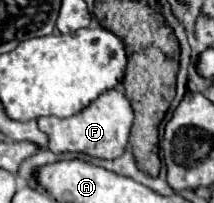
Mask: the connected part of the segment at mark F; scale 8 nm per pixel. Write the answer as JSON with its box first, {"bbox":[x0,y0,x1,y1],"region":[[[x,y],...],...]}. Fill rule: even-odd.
{"bbox":[37,88,133,160],"region":[[[113,88],[111,92],[103,92],[95,104],[87,106],[83,112],[69,116],[69,118],[57,118],[57,116],[43,116],[37,120],[39,128],[49,134],[49,150],[53,154],[63,152],[83,152],[95,158],[113,160],[123,156],[129,144],[129,132],[133,126],[133,108],[123,94],[123,90]]]}

